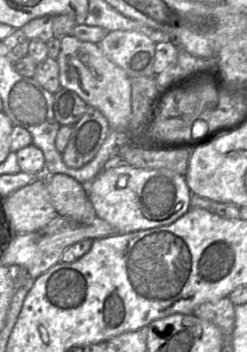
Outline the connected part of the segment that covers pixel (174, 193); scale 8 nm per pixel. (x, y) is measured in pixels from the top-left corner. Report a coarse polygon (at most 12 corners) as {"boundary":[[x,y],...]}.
{"boundary":[[109,164],[88,184],[117,233],[175,222],[191,209],[185,177]]}

